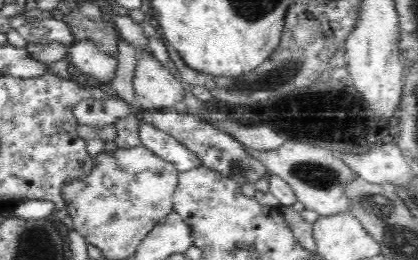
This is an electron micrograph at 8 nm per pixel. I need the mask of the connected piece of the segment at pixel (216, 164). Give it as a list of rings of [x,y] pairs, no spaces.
[[[180,108],[160,109],[154,113],[143,112],[142,116],[151,124],[158,126],[161,130],[172,134],[183,146],[186,146],[199,159],[200,166],[213,172],[219,173],[222,177],[229,178],[239,188],[245,184],[254,184],[259,180],[265,180],[272,174],[263,162],[257,160],[255,156],[249,154],[249,146],[245,146],[237,137],[223,132],[209,120],[203,120]]]

